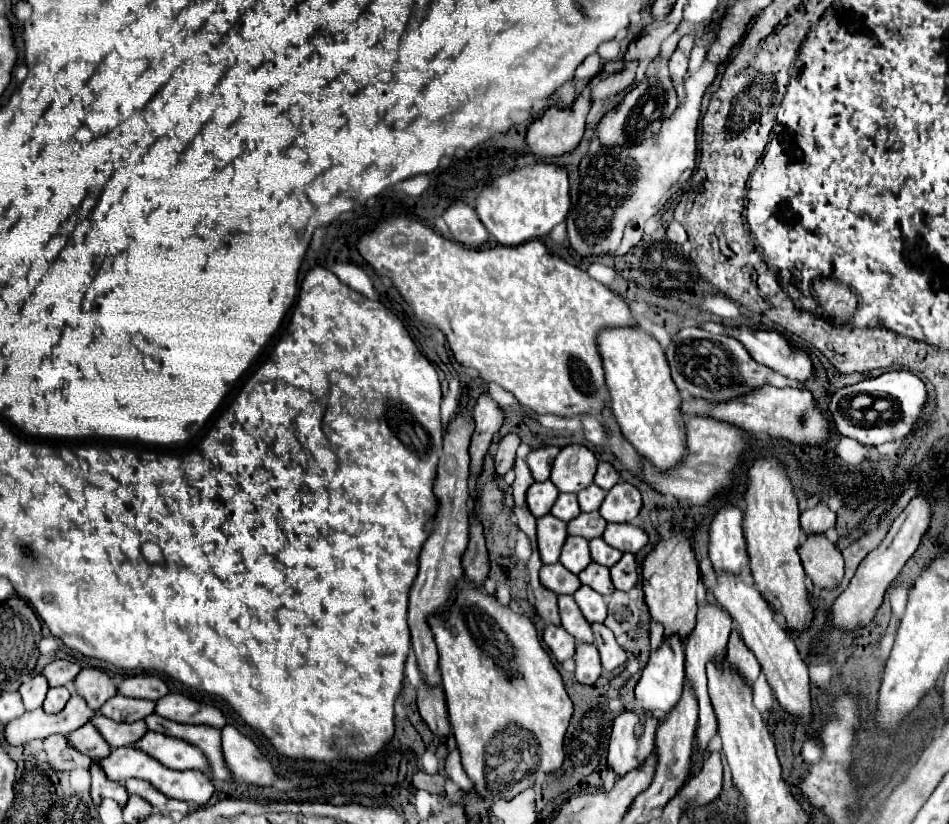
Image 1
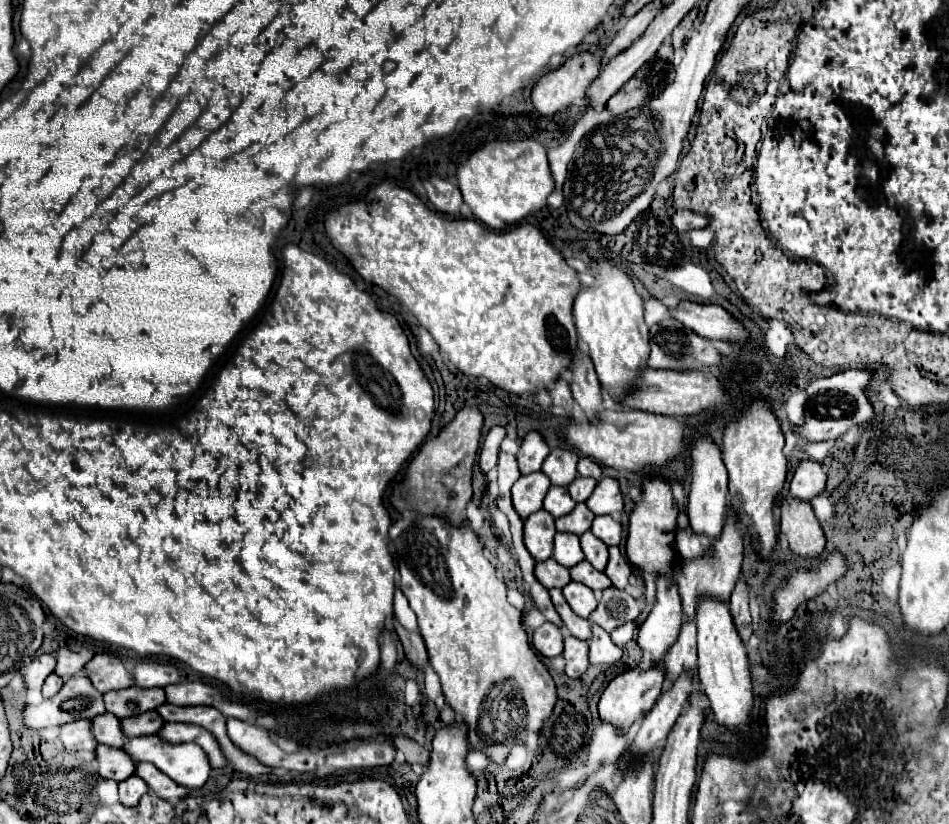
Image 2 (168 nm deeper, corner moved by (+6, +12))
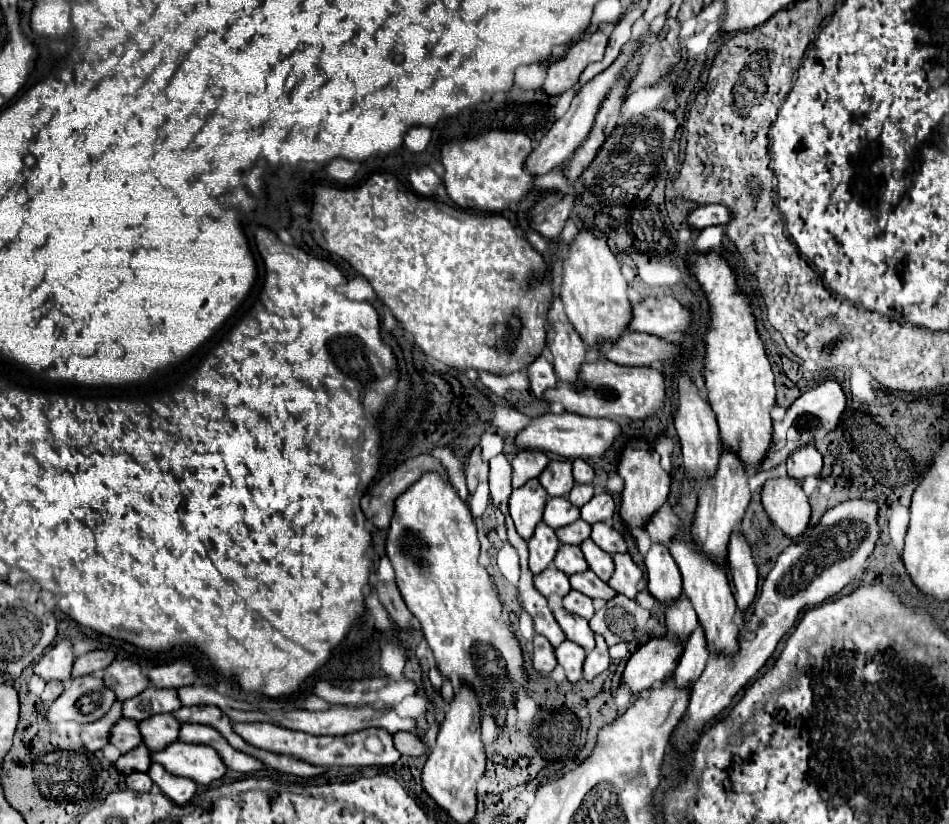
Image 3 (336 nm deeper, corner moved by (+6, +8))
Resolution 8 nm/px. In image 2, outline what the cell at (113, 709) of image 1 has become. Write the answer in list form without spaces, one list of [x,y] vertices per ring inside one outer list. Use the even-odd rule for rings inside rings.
[[[131,686],[125,690],[113,690],[103,694],[105,708],[117,718],[127,718],[135,714],[143,714],[147,710],[155,710],[165,704],[163,688],[139,688]]]

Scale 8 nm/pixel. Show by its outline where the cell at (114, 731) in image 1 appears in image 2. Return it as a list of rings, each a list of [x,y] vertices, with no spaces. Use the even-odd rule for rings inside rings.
[[[149,710],[149,712],[143,712],[139,716],[131,716],[131,718],[121,720],[121,728],[123,728],[127,738],[157,734],[163,728],[163,724],[165,724],[165,720],[161,720],[157,710]]]

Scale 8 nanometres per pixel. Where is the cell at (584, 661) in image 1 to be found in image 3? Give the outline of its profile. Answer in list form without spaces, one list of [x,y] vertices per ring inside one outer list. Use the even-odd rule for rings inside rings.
[[[565,640],[559,648],[555,648],[555,656],[557,656],[559,664],[565,668],[565,674],[567,674],[569,682],[581,680],[583,662],[585,662],[585,656],[587,656],[587,652],[581,646]]]

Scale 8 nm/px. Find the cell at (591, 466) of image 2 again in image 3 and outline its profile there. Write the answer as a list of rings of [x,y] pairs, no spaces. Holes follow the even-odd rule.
[[[577,458],[577,460],[573,460],[573,476],[575,476],[575,482],[579,482],[579,484],[591,484],[595,472],[585,460]]]

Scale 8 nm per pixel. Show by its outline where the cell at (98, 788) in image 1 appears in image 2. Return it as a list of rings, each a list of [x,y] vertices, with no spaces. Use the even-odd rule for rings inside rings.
[[[109,746],[97,748],[97,760],[99,760],[101,778],[115,782],[133,776],[133,768],[137,766],[133,760],[129,760],[129,754],[125,754],[121,748],[109,748]]]

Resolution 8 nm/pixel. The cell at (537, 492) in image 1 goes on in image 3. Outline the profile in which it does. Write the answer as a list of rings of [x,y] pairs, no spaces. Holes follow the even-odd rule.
[[[537,478],[513,490],[509,498],[509,510],[511,510],[511,518],[515,522],[517,532],[525,540],[531,538],[537,522],[541,522],[545,502],[547,502],[547,490],[541,486]]]

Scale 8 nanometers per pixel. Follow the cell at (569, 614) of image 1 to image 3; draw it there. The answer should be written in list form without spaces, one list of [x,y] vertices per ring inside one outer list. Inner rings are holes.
[[[557,608],[553,610],[553,616],[557,618],[559,626],[563,628],[567,640],[579,644],[581,648],[585,648],[585,652],[591,652],[595,648],[595,640],[593,640],[593,632],[589,628],[589,624],[577,616],[577,614],[571,614],[567,612],[565,608]]]

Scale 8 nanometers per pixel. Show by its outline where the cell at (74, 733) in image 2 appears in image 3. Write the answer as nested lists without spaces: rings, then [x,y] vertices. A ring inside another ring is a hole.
[[[115,702],[113,708],[111,708],[101,720],[83,724],[83,726],[81,726],[81,732],[79,732],[83,746],[85,746],[89,752],[101,750],[101,748],[107,744],[109,728],[111,728],[111,726],[115,724],[115,720],[119,720],[119,718],[121,718],[121,702]]]

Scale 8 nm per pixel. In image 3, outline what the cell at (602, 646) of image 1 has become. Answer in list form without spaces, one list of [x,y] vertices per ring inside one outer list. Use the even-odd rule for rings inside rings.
[[[595,634],[595,640],[597,640],[597,646],[587,654],[585,664],[583,664],[583,678],[585,680],[593,680],[601,672],[605,672],[611,664],[611,656],[609,656],[605,638],[601,634]]]

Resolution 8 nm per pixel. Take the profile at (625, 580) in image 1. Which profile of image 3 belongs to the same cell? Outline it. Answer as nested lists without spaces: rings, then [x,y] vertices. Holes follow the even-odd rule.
[[[615,554],[613,562],[615,562],[615,572],[613,572],[611,580],[609,580],[609,586],[615,592],[625,594],[627,598],[635,598],[635,594],[637,594],[635,586],[641,580],[639,566],[631,560],[629,554]]]

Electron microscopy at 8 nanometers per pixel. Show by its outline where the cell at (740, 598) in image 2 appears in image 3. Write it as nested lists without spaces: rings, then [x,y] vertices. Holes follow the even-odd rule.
[[[741,534],[733,536],[729,542],[729,558],[727,558],[727,576],[729,586],[735,596],[737,608],[745,612],[755,600],[757,592],[757,566],[753,562],[753,554],[749,544]]]

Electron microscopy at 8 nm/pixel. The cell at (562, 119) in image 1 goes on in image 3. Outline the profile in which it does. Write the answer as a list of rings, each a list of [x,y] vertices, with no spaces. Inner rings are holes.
[[[595,32],[589,38],[573,44],[561,60],[557,60],[549,66],[547,78],[543,84],[543,92],[549,98],[553,98],[567,90],[573,90],[579,84],[583,70],[589,64],[603,60],[603,54],[607,48],[607,38],[609,36],[605,32]]]

